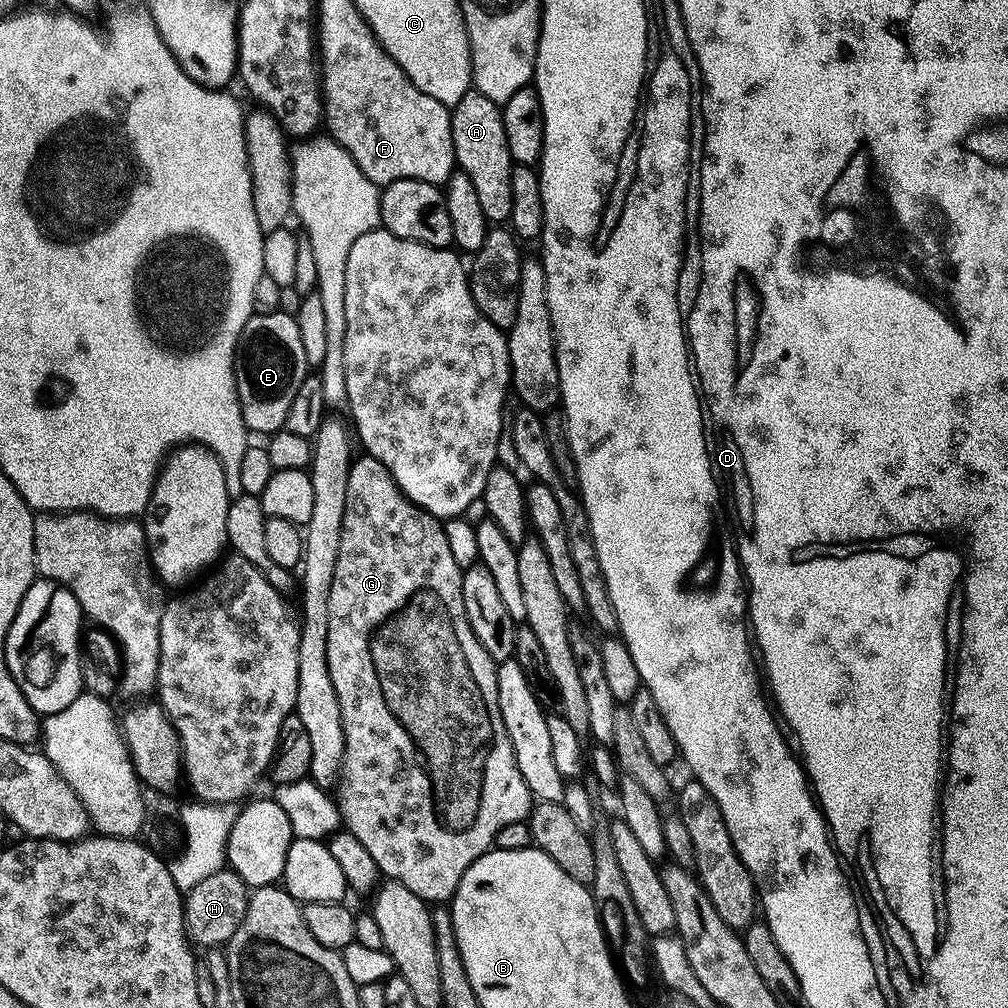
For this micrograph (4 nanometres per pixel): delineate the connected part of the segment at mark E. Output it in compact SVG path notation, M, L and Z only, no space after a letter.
M273 310L273 312L257 311L249 318L244 327L244 334L240 337L240 347L236 353L238 402L242 406L244 426L249 433L271 434L281 431L286 422L286 414L290 414L294 394L298 394L298 386L302 386L302 382L308 375L310 375L310 366L306 362L306 350L302 350L302 338L298 338L298 322L295 316Z

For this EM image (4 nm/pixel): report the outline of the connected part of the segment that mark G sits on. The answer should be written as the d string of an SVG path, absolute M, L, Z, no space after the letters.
M367 454L357 455L352 461L350 478L346 482L346 510L342 514L342 543L338 546L338 566L334 566L334 582L330 582L330 634L326 638L326 662L330 666L330 682L334 682L334 694L338 694L338 710L342 714L342 730L344 731L344 767L338 781L338 789L340 788L340 796L338 795L339 812L343 827L350 834L354 834L354 838L358 838L358 842L362 842L362 846L366 846L370 858L374 858L374 862L379 866L381 873L389 880L397 880L399 884L406 886L406 890L418 894L418 898L422 898L432 906L440 906L451 901L452 897L456 895L464 871L478 857L484 855L495 845L498 830L502 830L502 826L510 826L510 822L527 821L534 803L532 791L528 788L527 782L524 781L518 768L514 746L510 742L510 734L506 734L506 726L502 722L502 710L498 710L497 661L492 660L490 654L486 654L486 650L482 648L482 642L478 642L478 638L474 636L474 630L470 630L470 622L464 613L464 603L462 602L463 577L464 573L458 566L458 562L454 562L454 554L450 551L450 545L446 543L443 523L437 517L431 516L426 510L419 508L413 500L408 500L406 494L402 494L402 490L394 482L390 470L386 470L386 466L382 466L382 462L378 462L378 458Z

